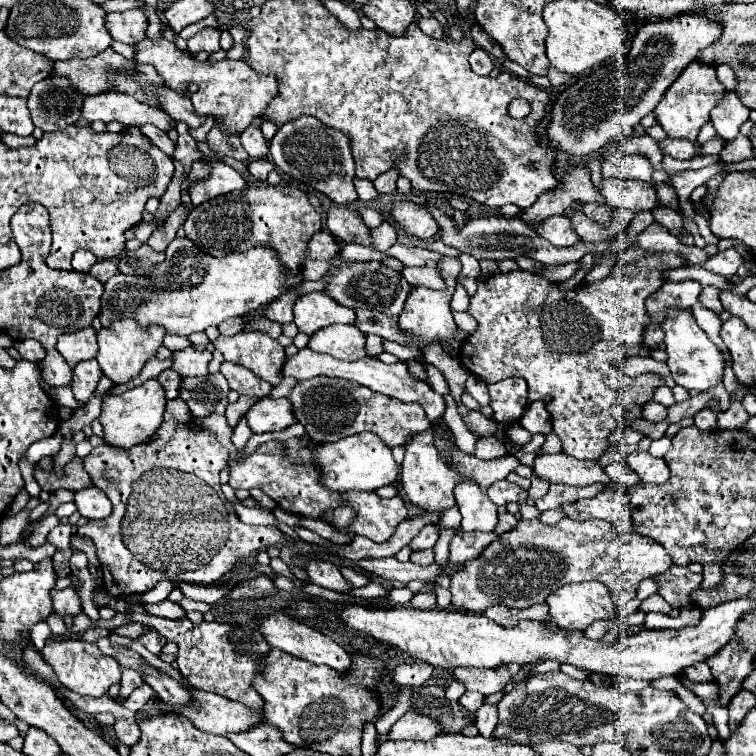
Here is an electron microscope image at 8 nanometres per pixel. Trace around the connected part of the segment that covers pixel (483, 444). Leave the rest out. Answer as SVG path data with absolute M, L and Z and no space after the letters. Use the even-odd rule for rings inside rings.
M495 436L480 437L476 440L475 457L479 457L479 459L489 461L489 459L497 459L505 453L507 453L507 449L505 449L504 442Z

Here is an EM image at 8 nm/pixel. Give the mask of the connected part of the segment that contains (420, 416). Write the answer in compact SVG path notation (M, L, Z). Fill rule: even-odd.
M315 377L307 381L299 381L291 393L289 399L293 403L297 421L305 425L307 435L313 441L339 441L343 437L371 431L387 447L403 445L411 433L425 431L431 423L425 419L425 411L417 403L403 403L399 399L391 399L389 395L375 393L363 385L345 381L345 379L333 379L333 377Z

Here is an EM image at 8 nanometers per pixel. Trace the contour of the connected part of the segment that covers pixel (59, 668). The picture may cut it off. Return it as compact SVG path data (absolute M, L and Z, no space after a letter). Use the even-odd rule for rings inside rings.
M69 639L69 641L61 641L61 643L47 643L41 649L41 655L55 669L57 679L65 687L69 687L71 691L75 691L79 695L99 697L99 695L107 693L107 689L113 683L121 681L121 667L119 667L119 663L113 657L103 655L95 643L87 643L83 639Z

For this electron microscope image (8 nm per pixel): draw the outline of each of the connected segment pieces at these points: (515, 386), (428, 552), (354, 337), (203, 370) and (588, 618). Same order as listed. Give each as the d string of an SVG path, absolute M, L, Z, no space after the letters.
M509 377L495 385L487 385L491 395L493 419L499 423L515 423L521 419L527 403L527 383L519 377Z
M421 549L411 553L411 561L419 565L431 565L433 563L433 549Z
M355 325L323 327L309 337L309 349L341 361L357 361L365 357L365 333Z
M187 347L175 355L173 369L179 371L181 377L201 377L209 375L209 365L211 353L209 351L197 351L193 347Z
M599 581L569 583L547 597L551 619L563 629L585 629L597 619L615 615L615 601Z

